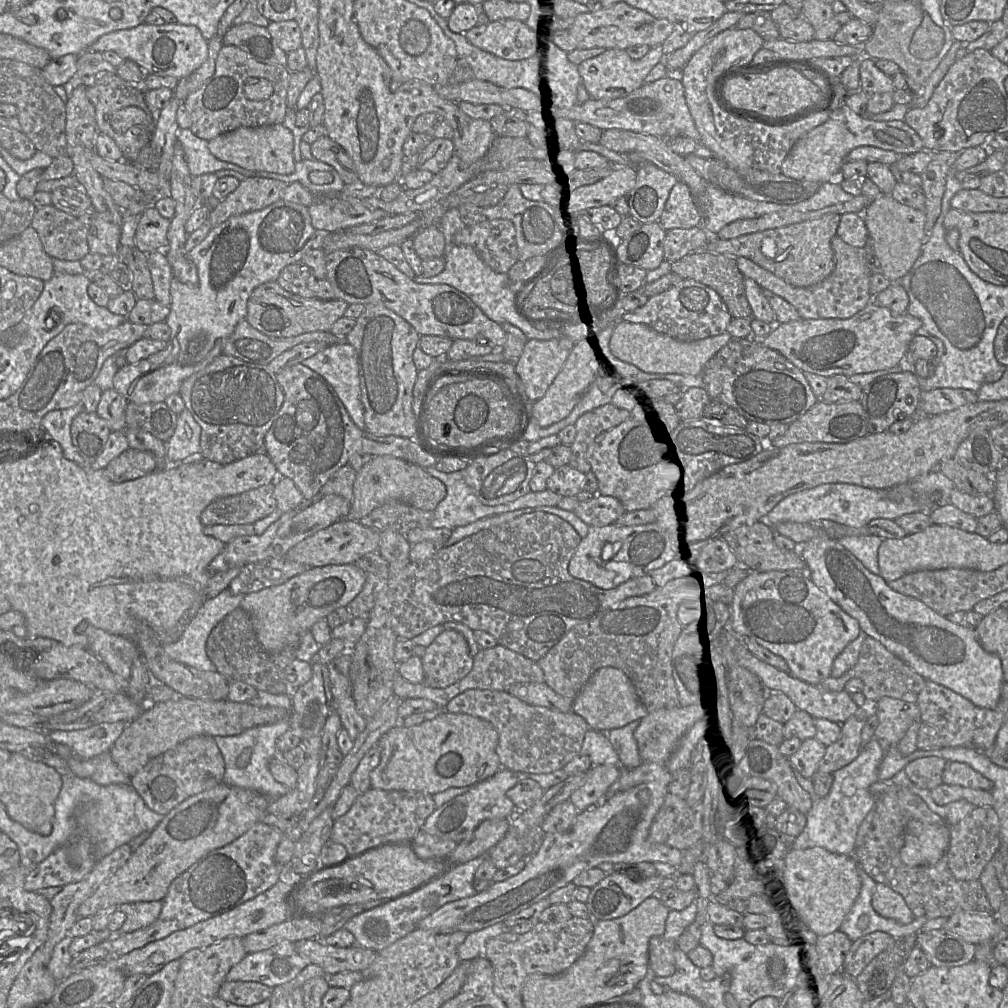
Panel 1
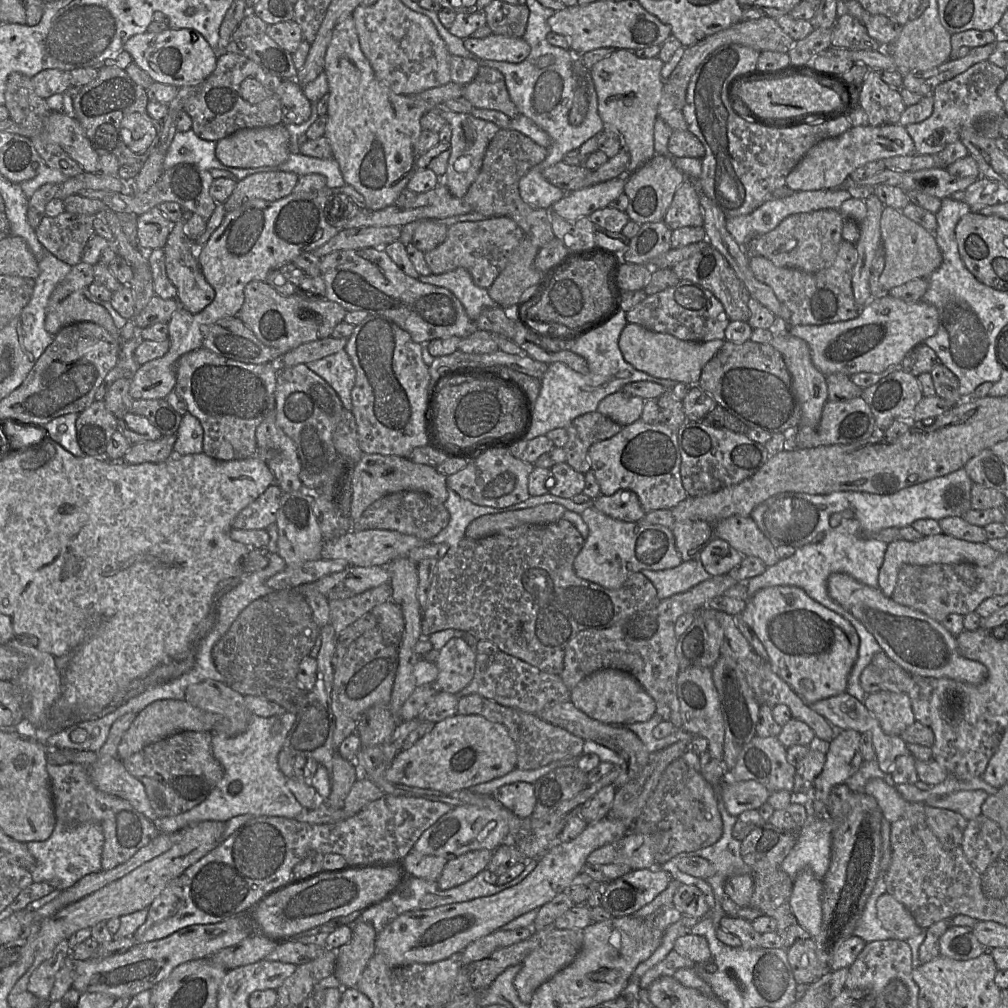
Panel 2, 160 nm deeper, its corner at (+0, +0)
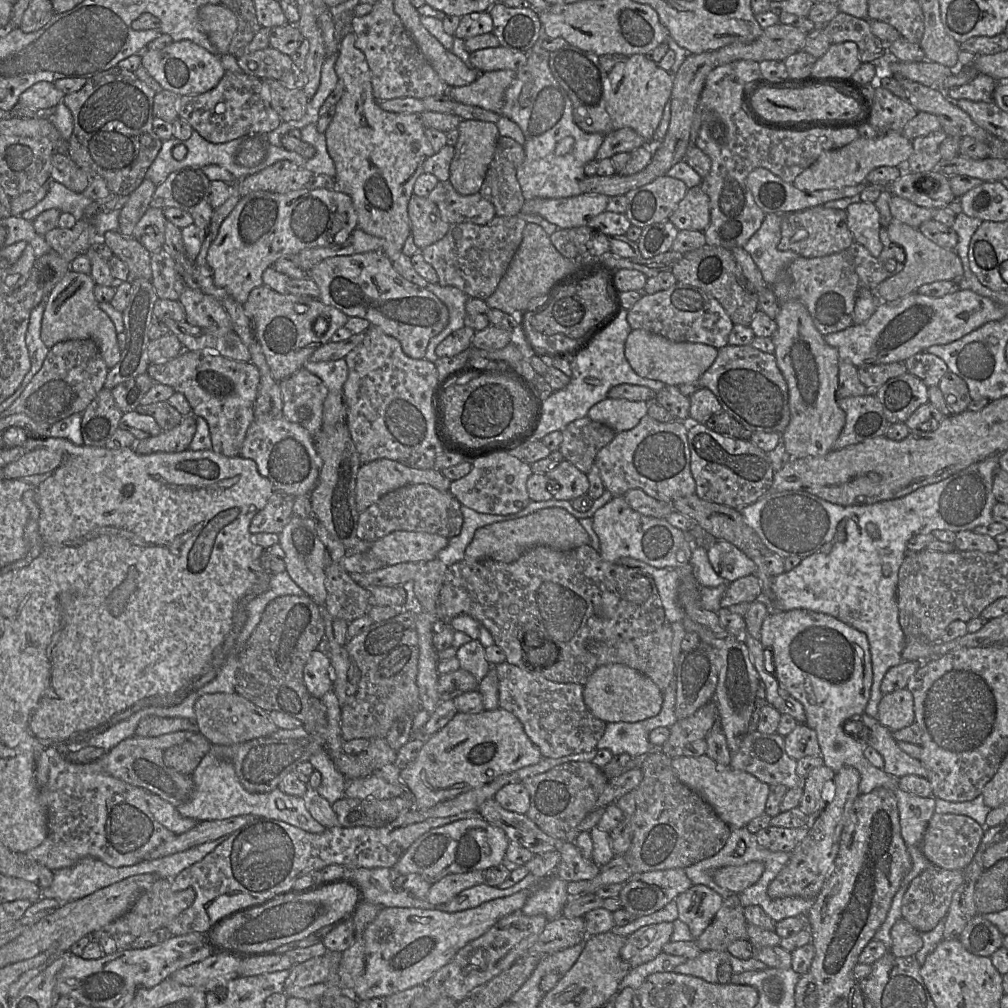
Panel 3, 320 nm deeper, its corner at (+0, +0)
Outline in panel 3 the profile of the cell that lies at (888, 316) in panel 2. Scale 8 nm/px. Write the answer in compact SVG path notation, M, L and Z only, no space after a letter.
M956 288L942 297L912 293L897 301L879 302L873 315L862 324L823 335L834 347L839 362L849 362L857 368L904 362L911 356L933 345L954 342L982 325L1002 319L1006 310L993 300L968 289Z

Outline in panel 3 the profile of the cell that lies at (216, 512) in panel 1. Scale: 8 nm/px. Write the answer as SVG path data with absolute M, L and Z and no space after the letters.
M274 490L266 506L251 520L250 532L280 534L293 515L294 498L281 490Z

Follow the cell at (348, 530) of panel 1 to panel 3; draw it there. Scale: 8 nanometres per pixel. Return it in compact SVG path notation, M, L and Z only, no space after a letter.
M394 531L372 542L368 552L386 566L406 562L425 563L437 558L448 538L427 532Z

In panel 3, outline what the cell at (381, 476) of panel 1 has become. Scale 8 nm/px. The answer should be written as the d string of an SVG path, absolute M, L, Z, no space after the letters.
M390 459L361 464L356 479L357 511L363 512L389 492L417 484L428 484L441 492L449 492L451 481L441 471L416 469Z

